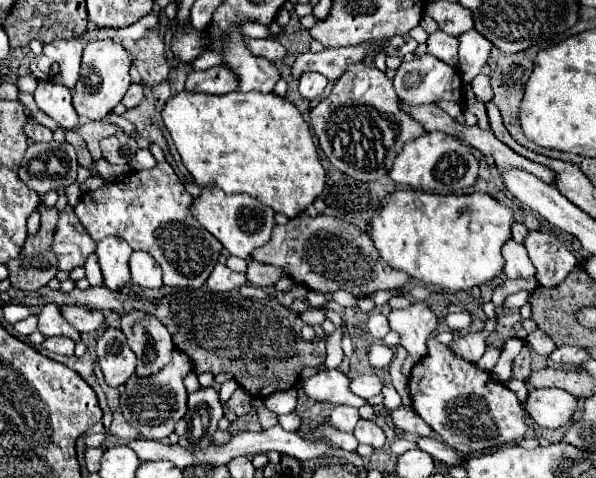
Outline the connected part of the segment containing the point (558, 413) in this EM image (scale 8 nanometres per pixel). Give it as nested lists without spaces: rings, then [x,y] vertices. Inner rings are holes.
[[[529,389],[523,409],[539,427],[557,429],[571,421],[577,399],[563,389]]]

